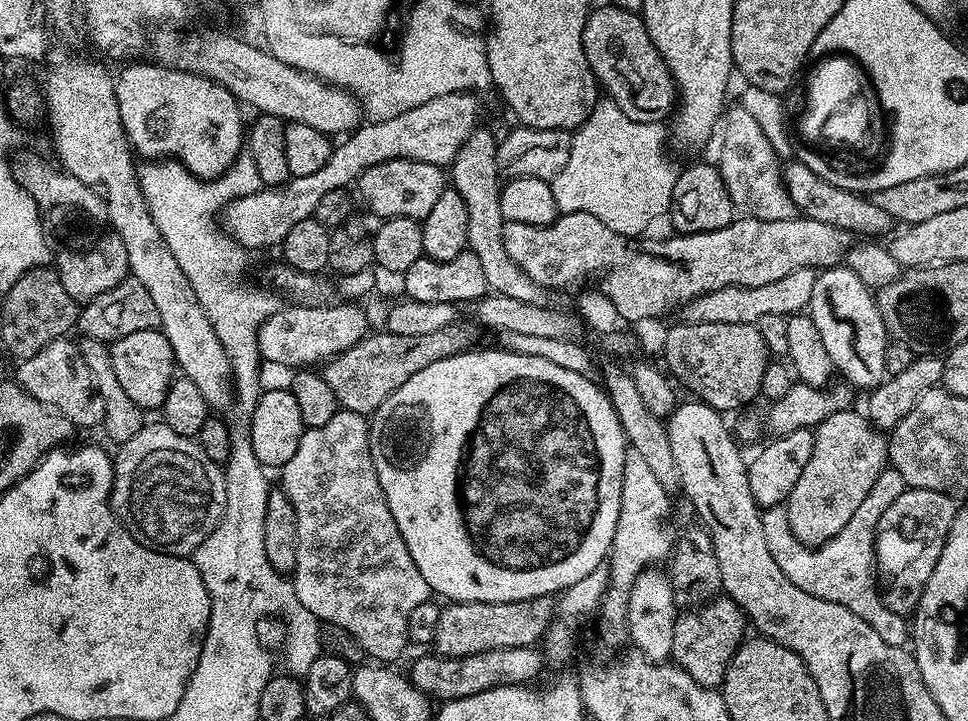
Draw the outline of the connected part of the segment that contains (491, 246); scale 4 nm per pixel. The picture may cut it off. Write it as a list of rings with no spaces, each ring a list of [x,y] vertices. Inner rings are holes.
[[[478,126],[462,142],[462,150],[450,165],[450,184],[462,194],[462,202],[466,202],[466,238],[468,239],[467,251],[477,255],[478,263],[482,265],[482,271],[486,274],[486,282],[489,289],[497,296],[506,298],[518,298],[518,302],[530,302],[534,306],[549,307],[549,289],[542,287],[510,254],[506,254],[506,242],[502,242],[502,230],[506,221],[502,218],[502,173],[496,157],[498,136],[495,136],[485,126]]]

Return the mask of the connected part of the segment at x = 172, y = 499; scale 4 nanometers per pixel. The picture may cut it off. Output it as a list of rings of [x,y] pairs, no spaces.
[[[163,422],[145,423],[142,430],[138,430],[138,434],[134,434],[134,438],[130,438],[119,449],[120,453],[115,453],[114,463],[112,466],[112,510],[124,521],[126,527],[130,530],[130,534],[138,542],[142,542],[142,546],[146,546],[155,552],[163,552],[165,556],[182,556],[191,557],[198,546],[202,546],[202,542],[206,542],[206,538],[218,526],[218,522],[224,519],[224,507],[226,506],[226,482],[224,481],[224,468],[219,464],[215,464],[210,458],[206,458],[206,450],[202,450],[202,446],[191,436],[183,436],[174,430],[170,430],[170,426]]]

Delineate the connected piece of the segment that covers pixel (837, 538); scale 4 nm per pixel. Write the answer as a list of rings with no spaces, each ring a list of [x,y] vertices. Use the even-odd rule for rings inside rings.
[[[887,467],[878,474],[878,482],[870,486],[870,494],[862,501],[862,506],[854,510],[850,522],[838,530],[824,544],[809,546],[798,542],[794,530],[790,530],[787,507],[777,506],[761,511],[762,530],[766,534],[766,546],[770,550],[770,558],[778,562],[782,574],[806,590],[806,594],[814,594],[814,598],[826,598],[826,602],[838,602],[838,606],[846,606],[850,614],[858,614],[882,642],[890,642],[890,646],[905,647],[910,640],[910,624],[903,616],[899,616],[890,606],[886,606],[878,583],[876,570],[876,531],[878,522],[886,510],[890,510],[890,502],[898,498],[905,490],[902,474],[894,467]]]

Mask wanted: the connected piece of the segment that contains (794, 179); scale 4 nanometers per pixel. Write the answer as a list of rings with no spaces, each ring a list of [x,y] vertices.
[[[793,159],[788,163],[783,165],[782,179],[794,206],[803,215],[809,216],[811,220],[826,222],[830,226],[838,226],[858,236],[860,234],[862,236],[859,237],[862,238],[880,238],[883,232],[893,231],[892,216],[886,214],[886,210],[874,206],[874,202],[867,195],[842,190],[842,186],[834,186],[826,182],[826,178],[818,178],[818,174],[814,174],[814,170],[810,170],[810,166],[806,166],[801,160]]]

